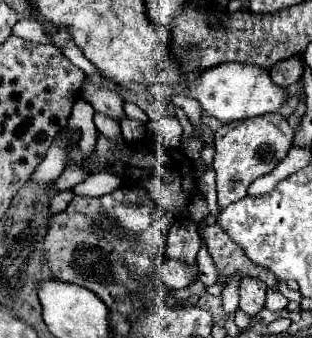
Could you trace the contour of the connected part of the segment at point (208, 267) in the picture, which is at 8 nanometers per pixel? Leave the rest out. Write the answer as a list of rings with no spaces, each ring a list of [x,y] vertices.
[[[202,242],[202,246],[198,252],[197,262],[199,271],[198,279],[200,279],[205,286],[216,284],[218,272],[204,242]]]

